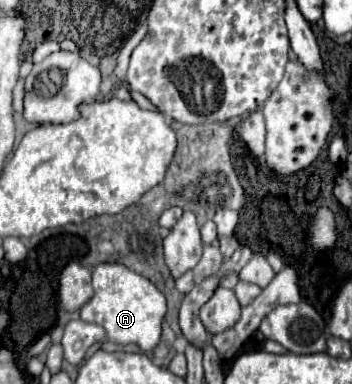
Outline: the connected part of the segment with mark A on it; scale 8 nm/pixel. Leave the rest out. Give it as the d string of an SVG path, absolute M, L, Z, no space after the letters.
M105 263L93 269L93 299L81 309L81 319L97 323L107 331L107 339L117 345L137 345L143 353L153 351L161 339L161 325L167 313L165 295L143 275L119 263Z

